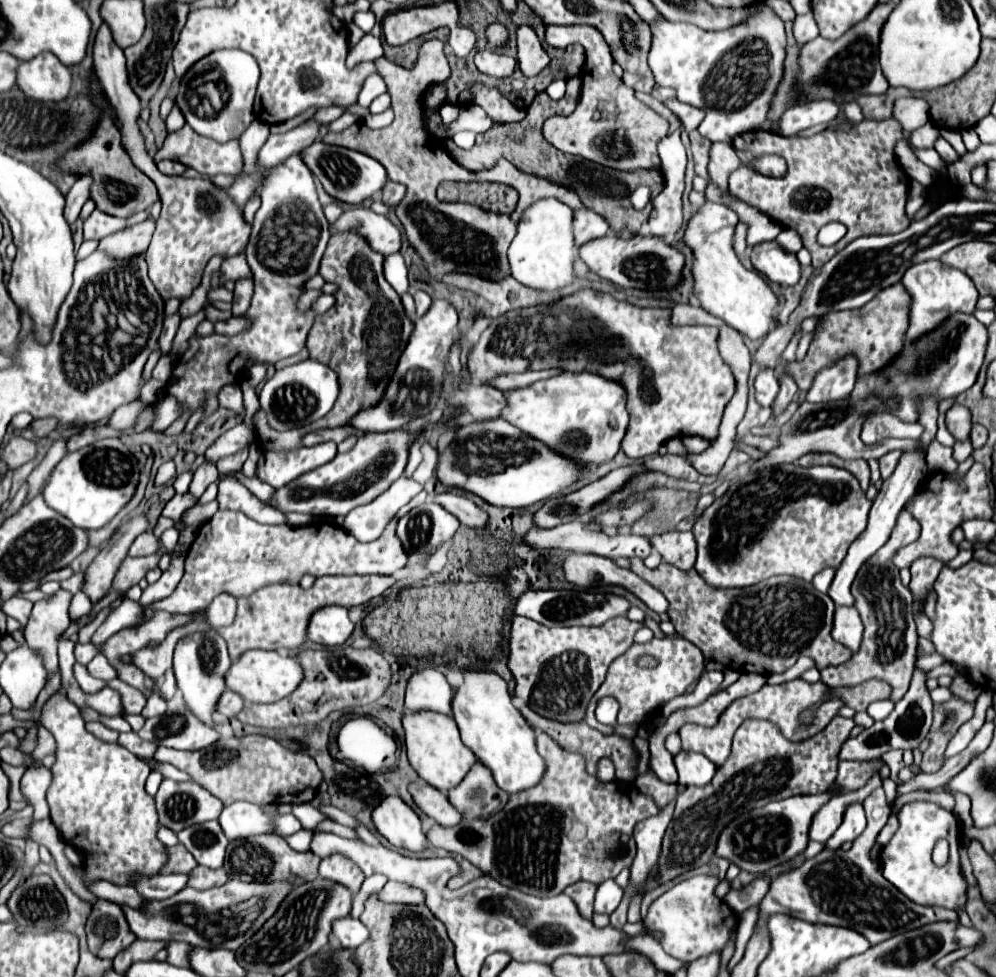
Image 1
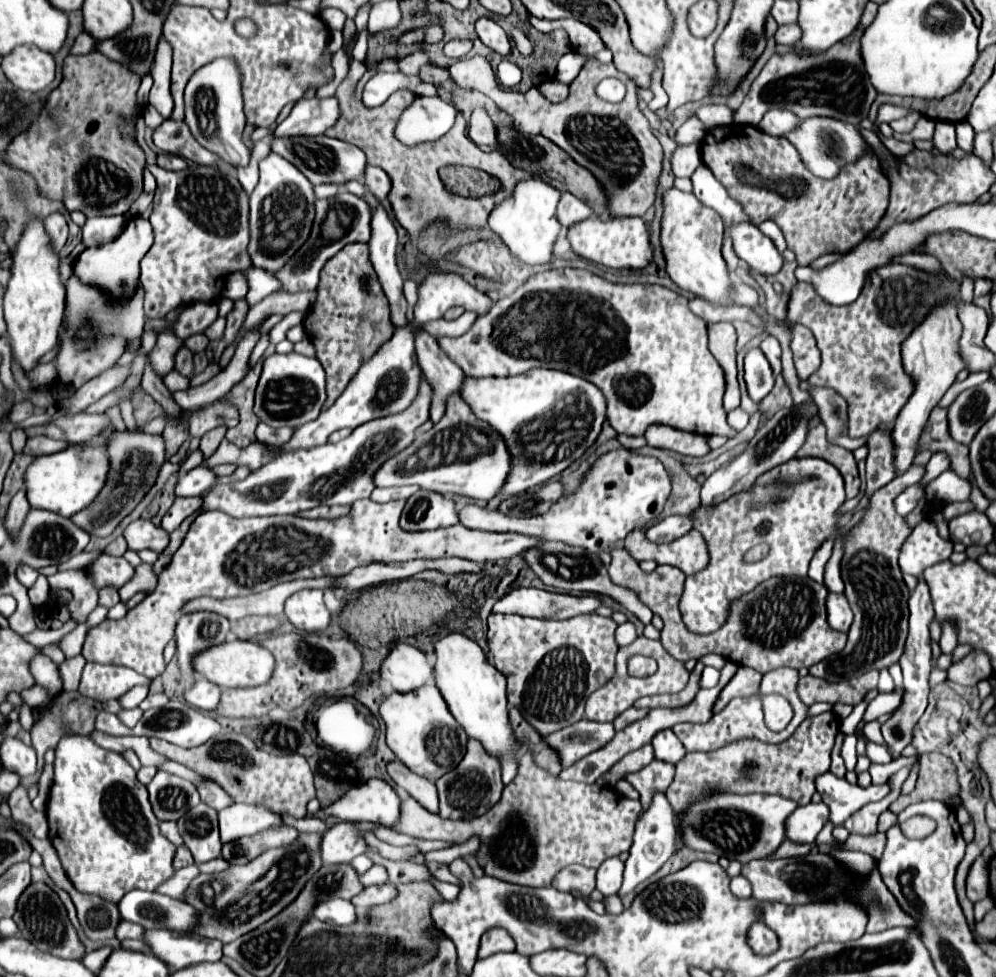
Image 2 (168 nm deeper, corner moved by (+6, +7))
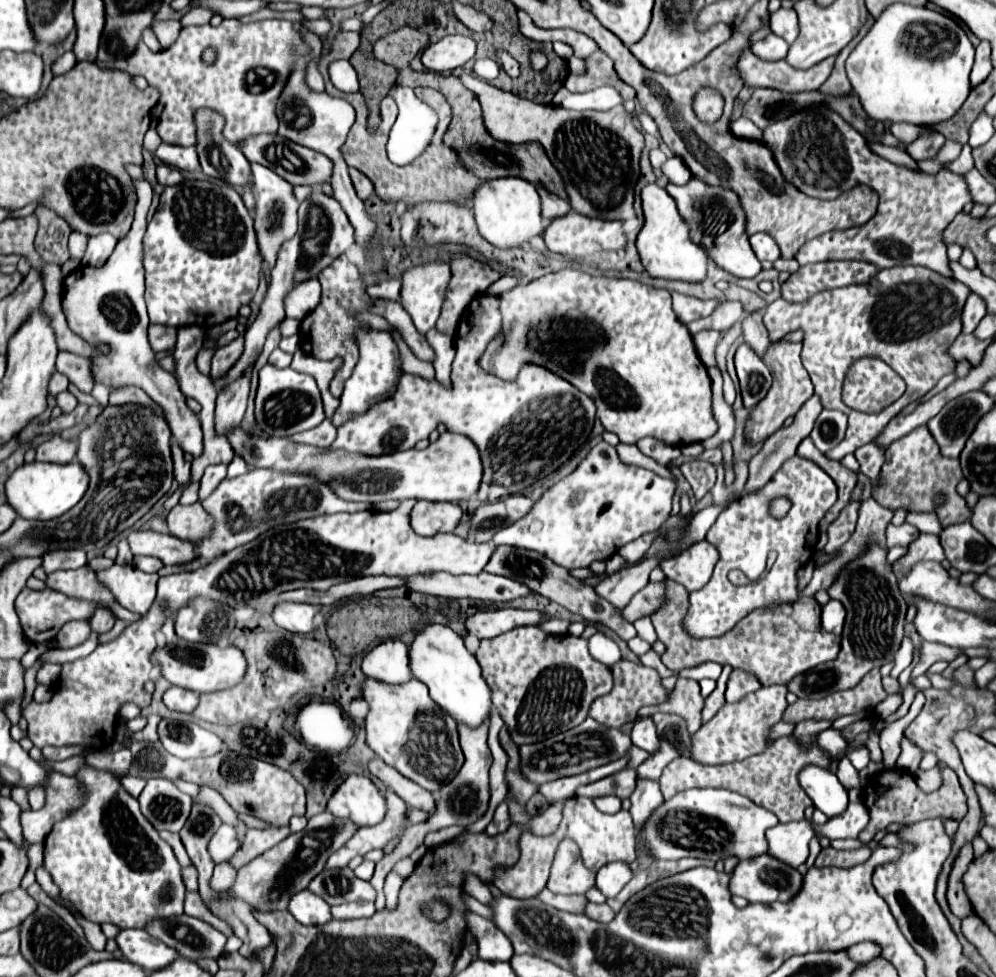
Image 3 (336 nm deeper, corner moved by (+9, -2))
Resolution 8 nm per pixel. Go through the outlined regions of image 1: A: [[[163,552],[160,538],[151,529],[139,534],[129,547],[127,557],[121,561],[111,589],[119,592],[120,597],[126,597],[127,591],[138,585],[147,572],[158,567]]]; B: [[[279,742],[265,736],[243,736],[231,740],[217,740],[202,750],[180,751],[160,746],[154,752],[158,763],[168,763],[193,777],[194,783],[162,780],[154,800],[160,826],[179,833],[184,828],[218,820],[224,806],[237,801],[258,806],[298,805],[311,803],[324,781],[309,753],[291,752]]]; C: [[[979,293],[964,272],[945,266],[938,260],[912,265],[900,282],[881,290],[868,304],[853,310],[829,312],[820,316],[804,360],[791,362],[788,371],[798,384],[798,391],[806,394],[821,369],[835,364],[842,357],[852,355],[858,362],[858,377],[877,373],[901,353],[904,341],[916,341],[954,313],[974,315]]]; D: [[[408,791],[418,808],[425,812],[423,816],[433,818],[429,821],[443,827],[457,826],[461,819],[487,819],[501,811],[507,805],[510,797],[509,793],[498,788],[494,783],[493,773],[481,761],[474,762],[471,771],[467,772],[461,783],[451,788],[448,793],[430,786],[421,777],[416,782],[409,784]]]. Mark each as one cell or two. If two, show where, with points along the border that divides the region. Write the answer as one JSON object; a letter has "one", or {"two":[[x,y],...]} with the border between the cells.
{"A":{"two":[[160,544],[155,552],[148,555],[128,555]]},"B":{"two":[[195,782],[210,791],[224,805]]},"C":{"two":[[900,280],[910,299],[909,323],[905,333],[906,340]]},"D":{"two":[[447,793],[448,801],[462,818]]}}

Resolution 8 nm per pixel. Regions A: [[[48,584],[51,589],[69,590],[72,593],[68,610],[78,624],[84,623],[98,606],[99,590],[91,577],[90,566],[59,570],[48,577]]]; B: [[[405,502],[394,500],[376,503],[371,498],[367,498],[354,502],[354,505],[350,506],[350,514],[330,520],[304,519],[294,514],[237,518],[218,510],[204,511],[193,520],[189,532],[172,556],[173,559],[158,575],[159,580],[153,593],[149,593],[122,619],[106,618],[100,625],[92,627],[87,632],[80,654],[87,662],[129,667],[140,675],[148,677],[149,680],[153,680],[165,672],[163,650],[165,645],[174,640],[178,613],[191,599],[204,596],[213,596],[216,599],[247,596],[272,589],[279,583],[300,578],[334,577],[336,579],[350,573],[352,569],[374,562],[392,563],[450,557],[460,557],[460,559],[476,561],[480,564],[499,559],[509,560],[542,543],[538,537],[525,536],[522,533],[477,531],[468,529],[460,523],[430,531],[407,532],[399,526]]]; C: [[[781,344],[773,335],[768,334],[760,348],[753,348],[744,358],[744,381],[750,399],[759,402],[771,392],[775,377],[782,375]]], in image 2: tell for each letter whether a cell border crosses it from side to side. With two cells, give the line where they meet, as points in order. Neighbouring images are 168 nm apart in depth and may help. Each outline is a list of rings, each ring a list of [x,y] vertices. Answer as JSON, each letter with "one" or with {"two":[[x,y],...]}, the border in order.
{"A":"one","B":"one","C":{"two":[[760,348],[770,366],[771,372],[775,376]]}}

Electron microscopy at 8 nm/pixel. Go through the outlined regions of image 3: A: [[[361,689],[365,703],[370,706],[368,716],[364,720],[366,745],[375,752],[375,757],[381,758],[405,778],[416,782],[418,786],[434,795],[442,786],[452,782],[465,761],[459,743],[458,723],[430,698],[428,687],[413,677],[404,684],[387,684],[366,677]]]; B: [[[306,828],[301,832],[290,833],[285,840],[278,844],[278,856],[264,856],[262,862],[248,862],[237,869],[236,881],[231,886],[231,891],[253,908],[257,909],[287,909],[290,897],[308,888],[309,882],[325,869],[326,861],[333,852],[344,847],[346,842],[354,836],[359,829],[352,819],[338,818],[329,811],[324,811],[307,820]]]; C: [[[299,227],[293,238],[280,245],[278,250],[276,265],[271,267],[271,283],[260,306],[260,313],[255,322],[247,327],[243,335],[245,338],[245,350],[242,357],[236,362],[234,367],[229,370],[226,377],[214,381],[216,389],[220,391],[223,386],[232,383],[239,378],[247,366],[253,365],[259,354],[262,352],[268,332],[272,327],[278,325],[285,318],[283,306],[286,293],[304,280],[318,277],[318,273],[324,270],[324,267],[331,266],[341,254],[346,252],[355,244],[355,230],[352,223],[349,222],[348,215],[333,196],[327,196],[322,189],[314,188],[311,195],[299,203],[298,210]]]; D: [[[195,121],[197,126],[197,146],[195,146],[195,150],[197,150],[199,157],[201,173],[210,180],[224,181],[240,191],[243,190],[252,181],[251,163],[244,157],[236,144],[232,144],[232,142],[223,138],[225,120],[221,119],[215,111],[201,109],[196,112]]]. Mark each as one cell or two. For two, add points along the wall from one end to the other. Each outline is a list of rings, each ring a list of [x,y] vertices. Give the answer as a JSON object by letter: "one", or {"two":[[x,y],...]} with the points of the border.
{"A":"one","B":"one","C":"one","D":"one"}

